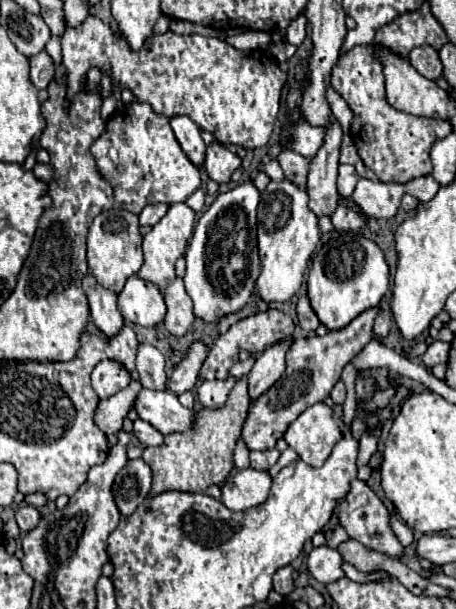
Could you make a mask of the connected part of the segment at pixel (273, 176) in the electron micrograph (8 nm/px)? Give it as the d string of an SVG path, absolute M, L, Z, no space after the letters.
M276 160L266 162L264 168L262 168L262 172L264 172L270 180L282 180L282 178L284 178L284 172L282 172L282 168L280 168L280 164L278 164Z

